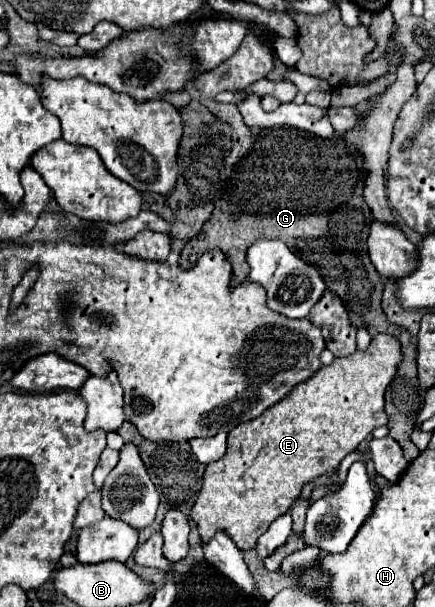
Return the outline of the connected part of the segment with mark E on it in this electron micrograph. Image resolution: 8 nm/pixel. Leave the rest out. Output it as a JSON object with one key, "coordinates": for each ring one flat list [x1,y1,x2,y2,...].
{"coordinates":[[380,333,366,351,336,357,260,417,232,429,226,455,206,465,204,485,192,507,200,539,208,541,222,529,242,551,252,549,270,523,292,507,304,483,336,469,376,427,386,425,384,393,400,363,400,341]]}

